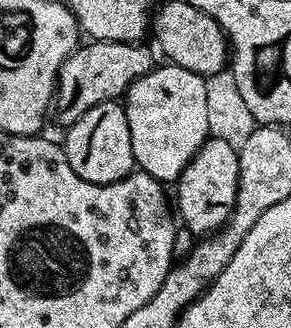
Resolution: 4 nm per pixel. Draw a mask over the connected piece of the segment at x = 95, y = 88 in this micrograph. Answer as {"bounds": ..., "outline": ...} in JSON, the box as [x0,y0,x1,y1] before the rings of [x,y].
{"bounds":[52,40,152,128],"outline":[[[93,40],[79,45],[77,50],[70,53],[68,60],[64,60],[58,73],[58,85],[54,87],[52,103],[53,117],[58,117],[63,127],[69,128],[73,122],[80,120],[80,116],[84,116],[84,112],[88,112],[88,108],[121,99],[126,89],[152,68],[150,54],[144,47],[136,42]]]}

